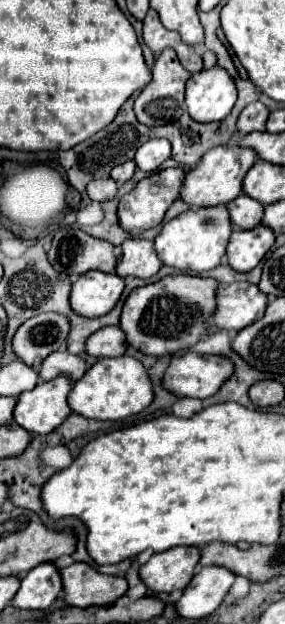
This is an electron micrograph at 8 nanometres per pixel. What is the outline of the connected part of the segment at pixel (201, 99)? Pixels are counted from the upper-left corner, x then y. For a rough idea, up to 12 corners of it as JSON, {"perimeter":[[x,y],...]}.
{"perimeter":[[221,65],[187,81],[185,105],[195,121],[231,113],[235,81]]}

